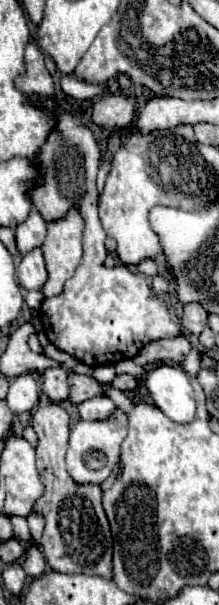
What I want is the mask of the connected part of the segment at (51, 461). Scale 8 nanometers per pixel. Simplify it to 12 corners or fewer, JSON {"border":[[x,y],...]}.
{"border":[[41,389],[33,429],[41,543],[59,573],[113,579],[97,485],[65,467],[69,415]]}

